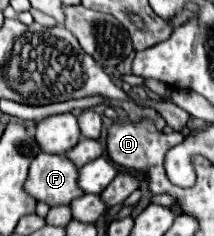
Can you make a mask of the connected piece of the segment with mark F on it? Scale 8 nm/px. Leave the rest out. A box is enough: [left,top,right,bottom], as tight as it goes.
[24,153,84,207]

